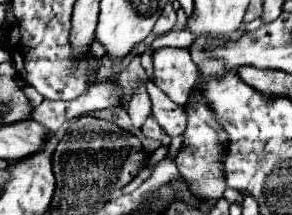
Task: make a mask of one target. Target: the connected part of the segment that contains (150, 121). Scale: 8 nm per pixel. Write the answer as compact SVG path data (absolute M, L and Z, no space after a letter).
M149 116L149 118L147 118L147 122L143 124L141 132L143 132L143 136L147 136L147 138L165 138L163 128L155 122L155 118L153 118L153 116Z

